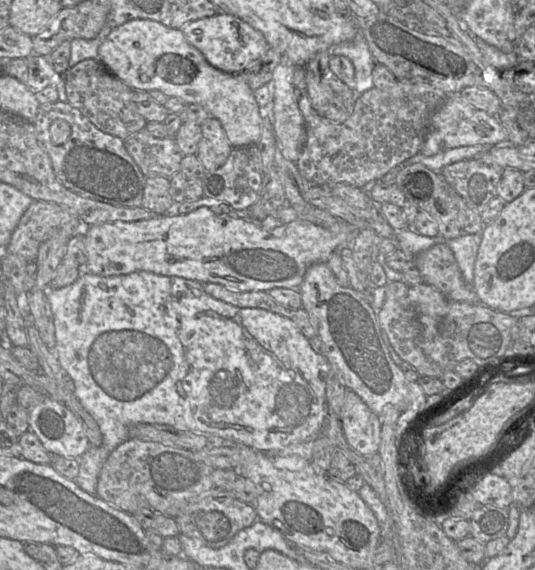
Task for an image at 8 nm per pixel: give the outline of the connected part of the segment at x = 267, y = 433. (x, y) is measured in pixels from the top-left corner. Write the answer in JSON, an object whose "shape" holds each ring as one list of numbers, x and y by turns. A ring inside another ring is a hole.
{"shape":[[138,271,127,275,100,276,83,273,71,285,63,288,46,289,55,326,55,352,64,370,75,384,73,394,82,407,98,424,103,436,99,447,90,447,80,458,79,473,74,479,76,484,91,495,96,495,98,476,110,453,130,437,130,430,138,424,162,424,179,430,204,434,210,438,221,438,226,442,245,444,261,452,278,452,290,444,303,442,319,434,327,417,326,380,331,365,325,356,317,354,309,339,289,318,261,308,241,308,207,294,203,284,182,277,165,276,147,271]]}

